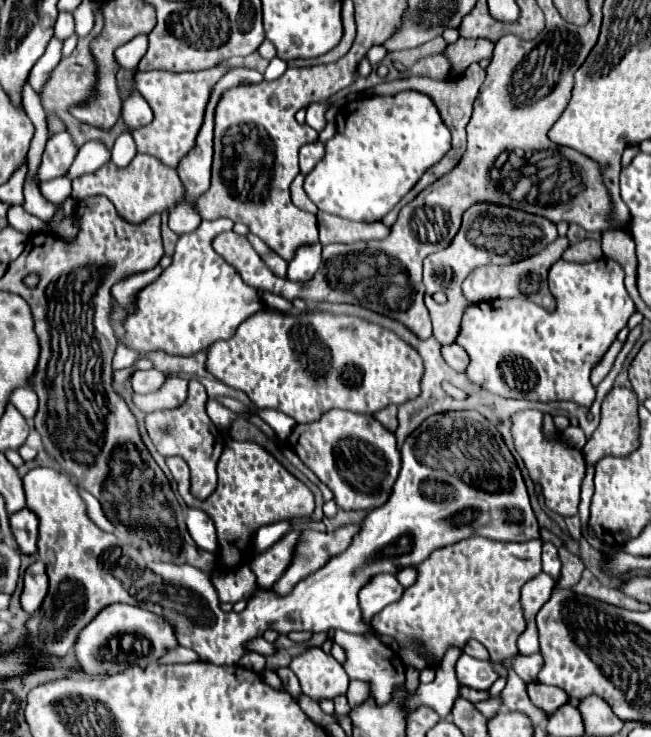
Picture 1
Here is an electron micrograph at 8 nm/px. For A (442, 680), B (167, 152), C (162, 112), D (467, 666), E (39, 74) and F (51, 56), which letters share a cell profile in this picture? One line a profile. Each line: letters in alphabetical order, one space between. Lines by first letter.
A
B C
D
E F

